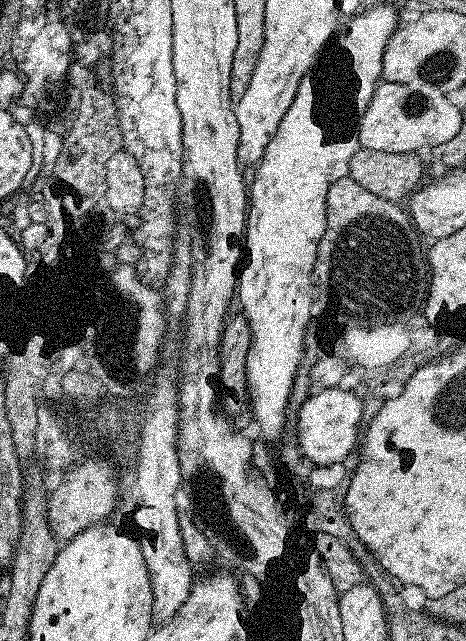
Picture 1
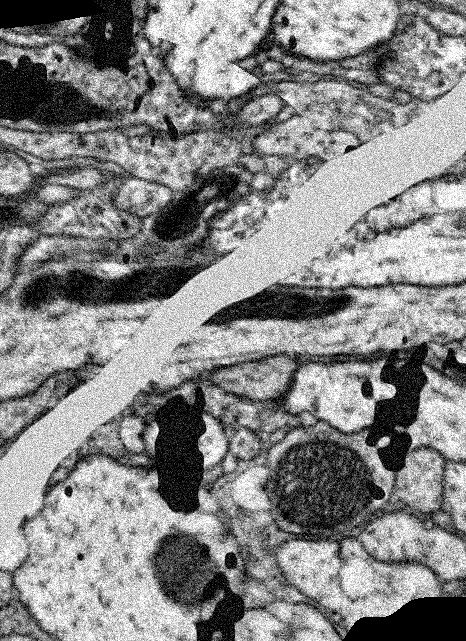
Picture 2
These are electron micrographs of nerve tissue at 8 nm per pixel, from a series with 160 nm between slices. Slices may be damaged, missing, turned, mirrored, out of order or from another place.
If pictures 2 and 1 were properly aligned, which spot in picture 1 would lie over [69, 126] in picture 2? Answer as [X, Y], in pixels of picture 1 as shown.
[0, 450]

